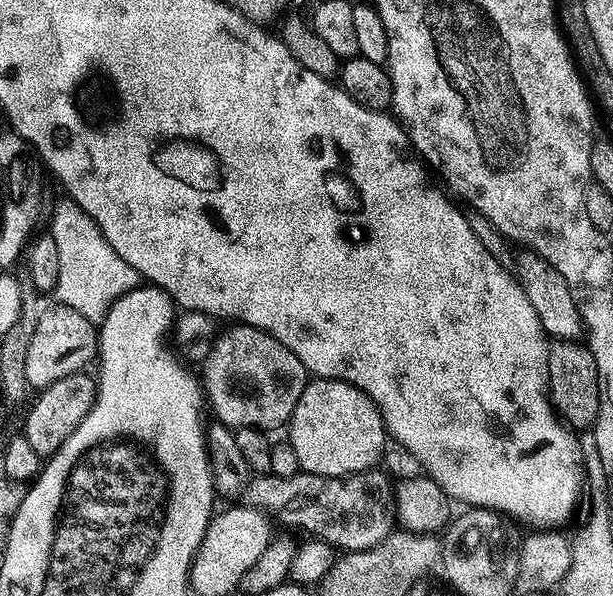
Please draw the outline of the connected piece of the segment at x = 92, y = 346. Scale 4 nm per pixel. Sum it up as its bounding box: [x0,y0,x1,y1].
[25,305,99,389]

